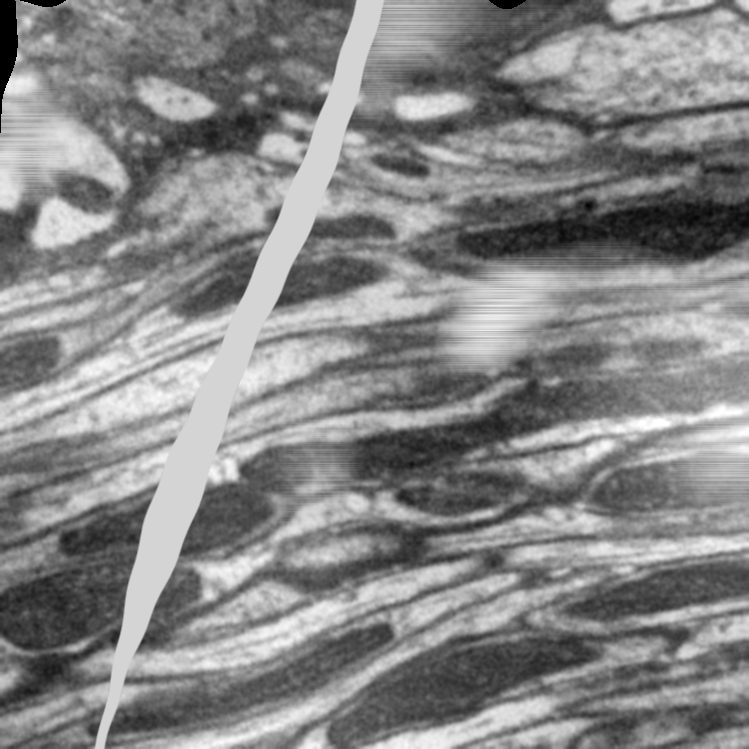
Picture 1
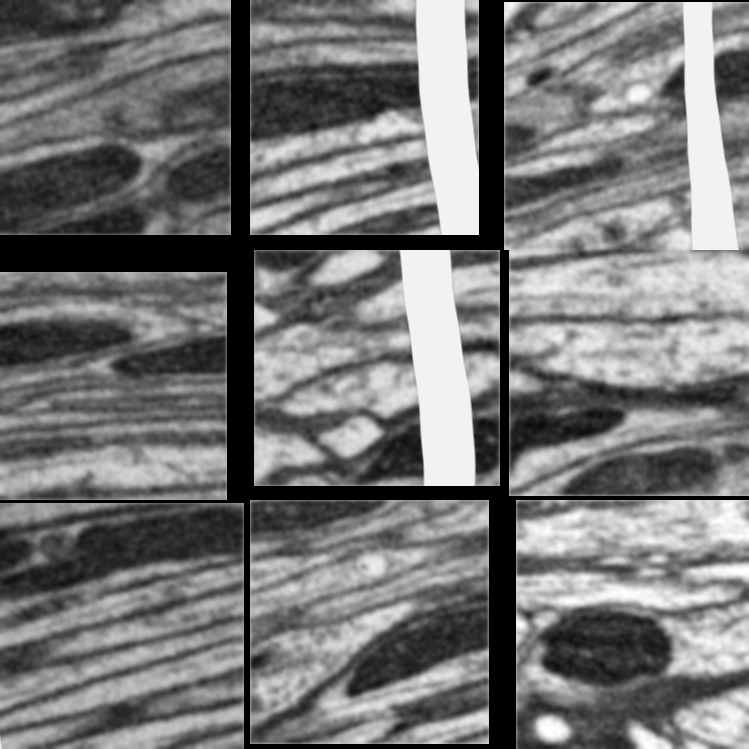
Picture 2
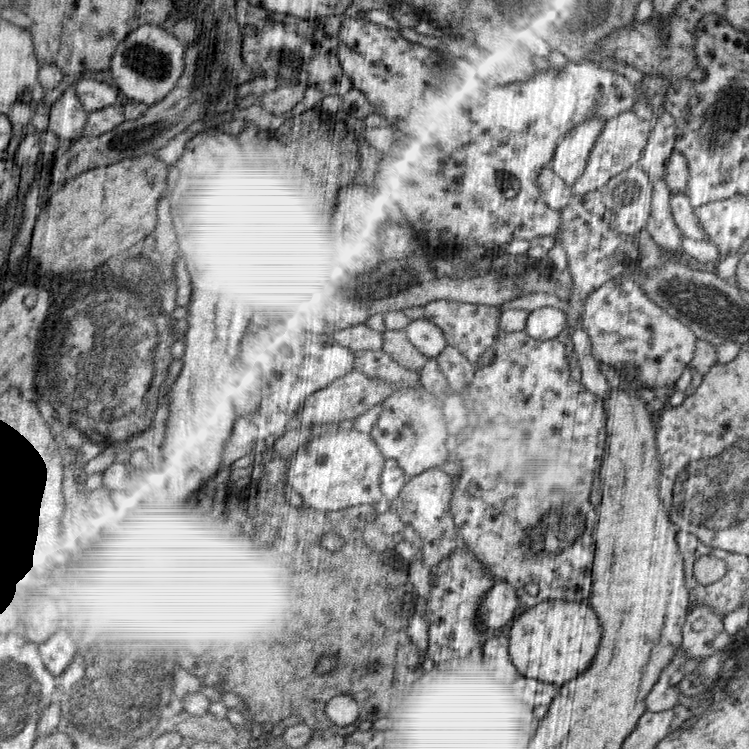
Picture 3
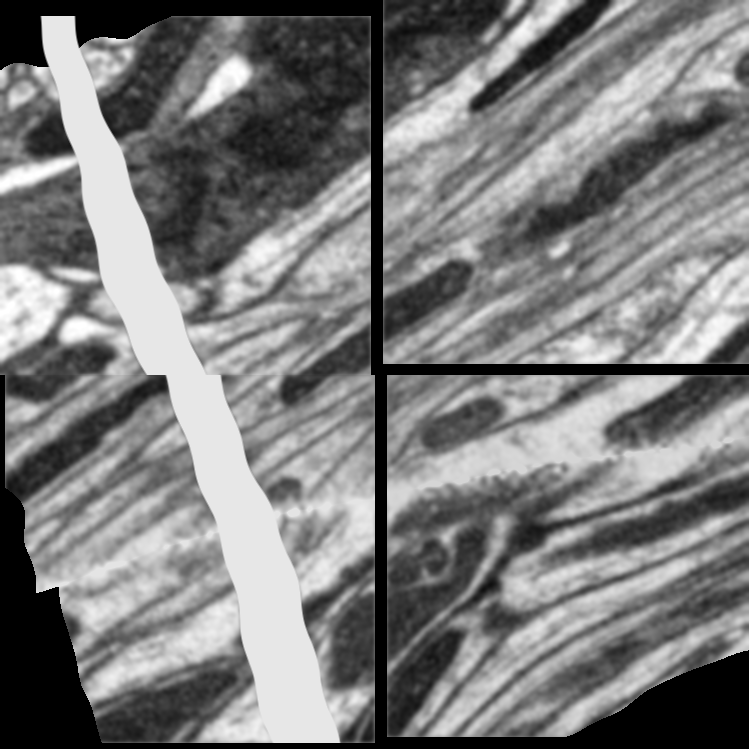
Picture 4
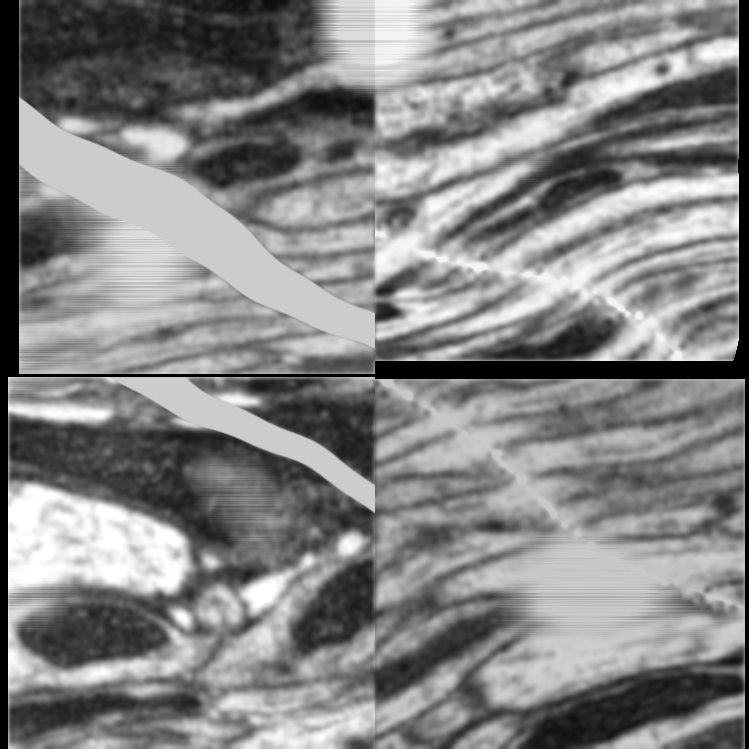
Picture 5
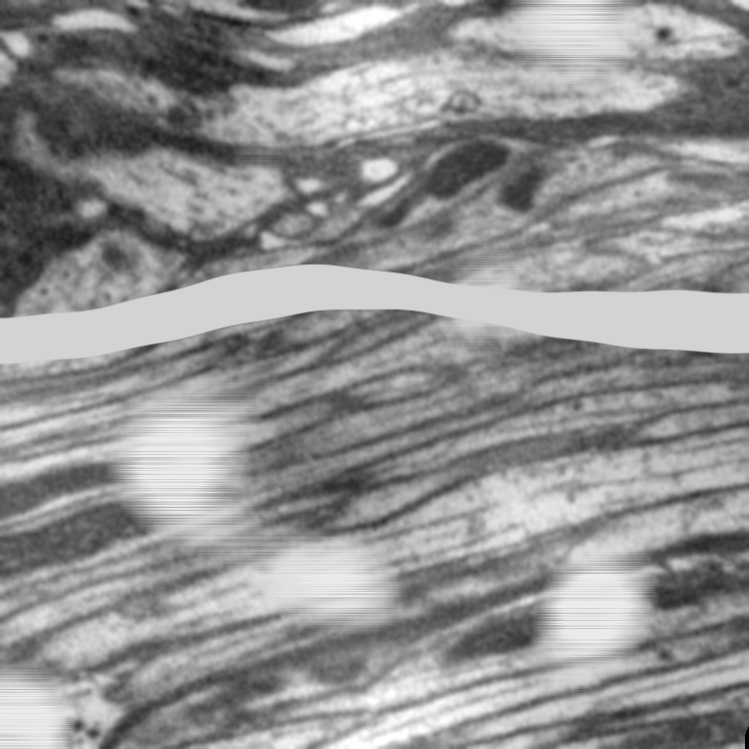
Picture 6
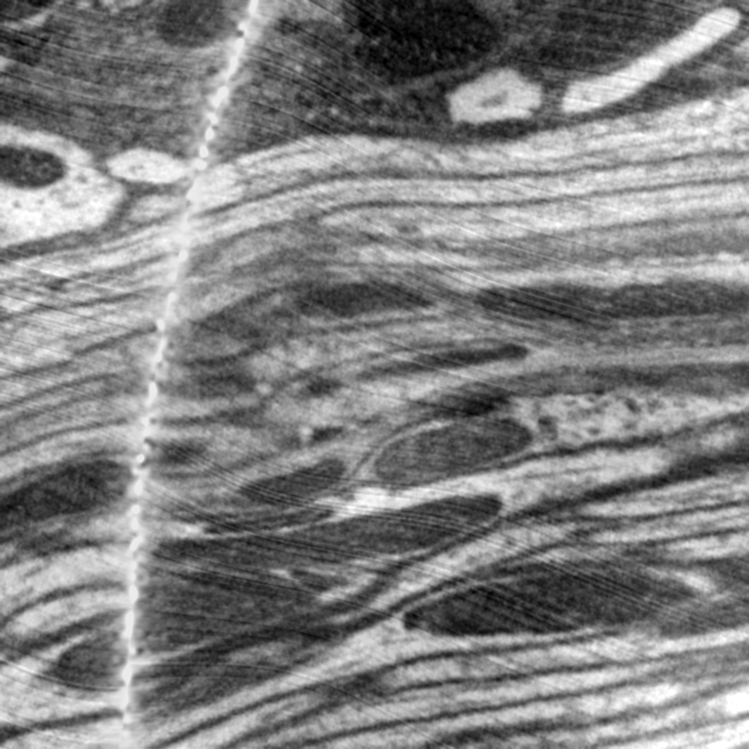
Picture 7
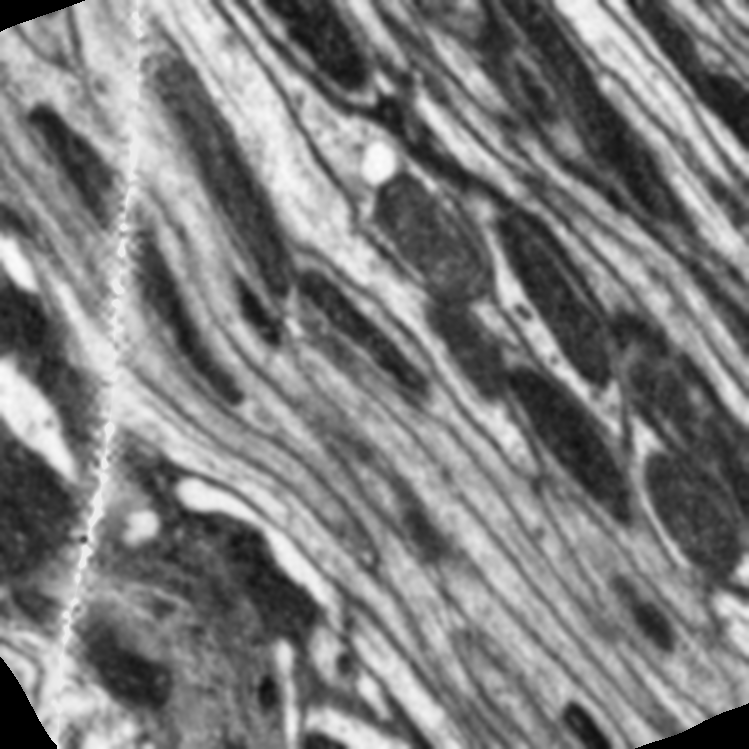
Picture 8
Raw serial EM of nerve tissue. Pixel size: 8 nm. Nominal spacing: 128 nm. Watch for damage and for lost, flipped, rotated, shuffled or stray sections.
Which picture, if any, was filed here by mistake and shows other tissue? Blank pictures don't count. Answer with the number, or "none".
3

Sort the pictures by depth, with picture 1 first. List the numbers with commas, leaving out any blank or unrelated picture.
1, 8, 7, 4, 5, 6, 2

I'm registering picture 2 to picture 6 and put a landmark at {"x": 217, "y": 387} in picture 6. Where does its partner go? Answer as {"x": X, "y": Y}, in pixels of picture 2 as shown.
{"x": 165, "y": 80}

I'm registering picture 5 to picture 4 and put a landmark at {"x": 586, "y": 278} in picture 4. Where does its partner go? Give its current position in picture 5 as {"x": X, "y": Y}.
{"x": 541, "y": 8}

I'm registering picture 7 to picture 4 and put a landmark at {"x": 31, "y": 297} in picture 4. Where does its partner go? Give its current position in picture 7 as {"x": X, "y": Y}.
{"x": 110, "y": 194}

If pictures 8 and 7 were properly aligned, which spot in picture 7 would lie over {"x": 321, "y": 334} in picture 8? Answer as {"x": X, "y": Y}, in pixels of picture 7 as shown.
{"x": 435, "y": 331}

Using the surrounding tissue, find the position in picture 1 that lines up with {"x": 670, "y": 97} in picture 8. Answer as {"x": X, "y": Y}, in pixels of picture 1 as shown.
{"x": 492, "y": 729}

